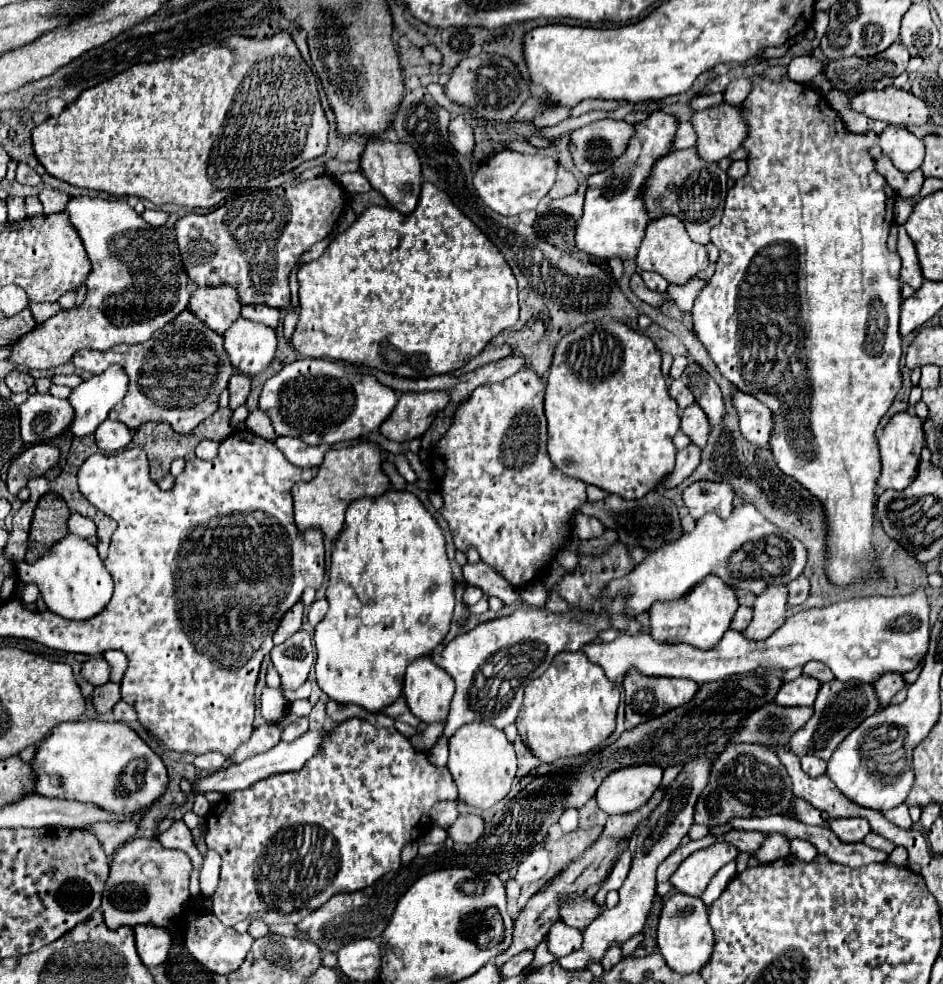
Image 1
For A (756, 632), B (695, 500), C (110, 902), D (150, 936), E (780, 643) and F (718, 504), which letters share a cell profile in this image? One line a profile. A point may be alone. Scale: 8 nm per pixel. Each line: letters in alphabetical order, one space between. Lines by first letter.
A
B F
C
D
E

